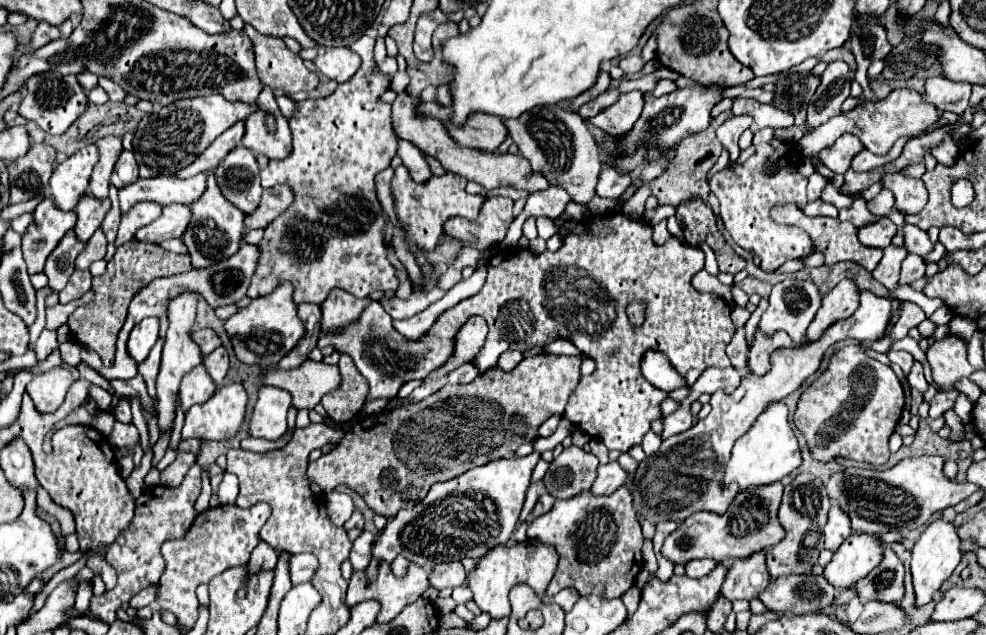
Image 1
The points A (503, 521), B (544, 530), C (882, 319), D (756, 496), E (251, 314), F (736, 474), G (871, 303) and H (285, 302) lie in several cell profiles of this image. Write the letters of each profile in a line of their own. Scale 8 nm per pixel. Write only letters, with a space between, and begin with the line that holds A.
A
B
C G
D
E H
F

